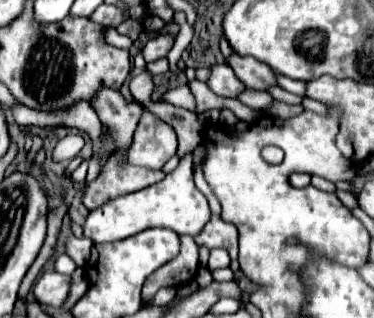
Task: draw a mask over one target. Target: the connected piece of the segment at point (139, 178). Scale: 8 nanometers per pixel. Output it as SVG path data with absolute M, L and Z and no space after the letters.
M128 150L116 152L104 164L100 176L86 184L82 204L86 208L98 208L108 198L130 194L132 190L142 190L164 178L164 172L150 172L146 168L128 162Z

